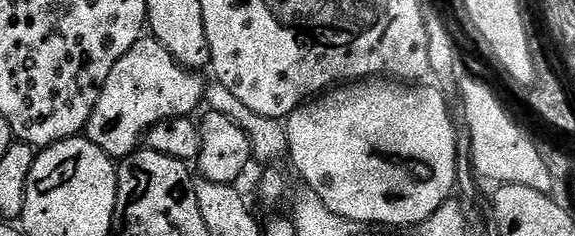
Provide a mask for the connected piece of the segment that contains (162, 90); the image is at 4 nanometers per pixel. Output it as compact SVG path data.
M150 36L140 38L137 44L133 44L133 48L129 48L129 52L125 52L125 56L121 56L121 60L117 60L117 64L113 64L113 72L109 72L109 76L105 80L103 89L99 91L99 99L93 108L91 119L87 121L87 128L85 131L86 138L93 144L97 144L97 148L101 148L112 160L122 160L129 157L131 154L134 154L136 150L140 149L141 139L152 126L155 126L159 122L168 122L171 118L185 118L194 115L194 110L197 109L198 106L202 107L204 105L205 82L202 82L199 77L200 75L198 73L192 72L188 70L186 66L181 65L181 63L176 60L156 38Z

